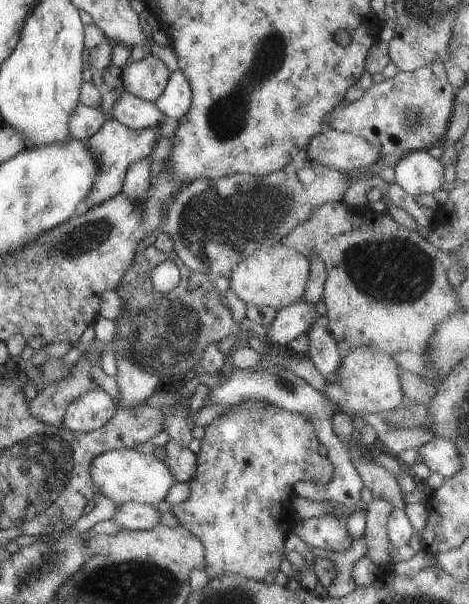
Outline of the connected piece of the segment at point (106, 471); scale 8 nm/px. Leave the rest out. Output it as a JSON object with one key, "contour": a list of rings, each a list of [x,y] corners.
{"contour":[[[116,449],[98,454],[90,464],[90,477],[98,486],[99,493],[115,504],[134,502],[156,506],[175,484],[170,470],[160,458],[134,449]]]}

